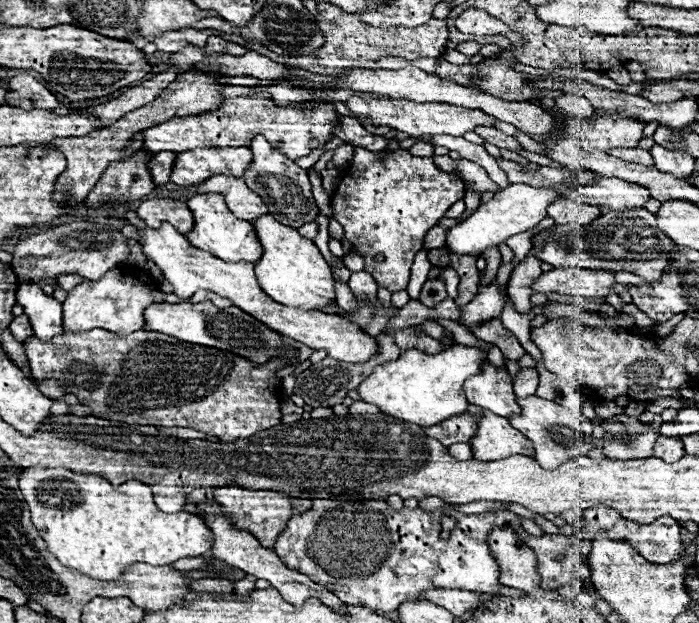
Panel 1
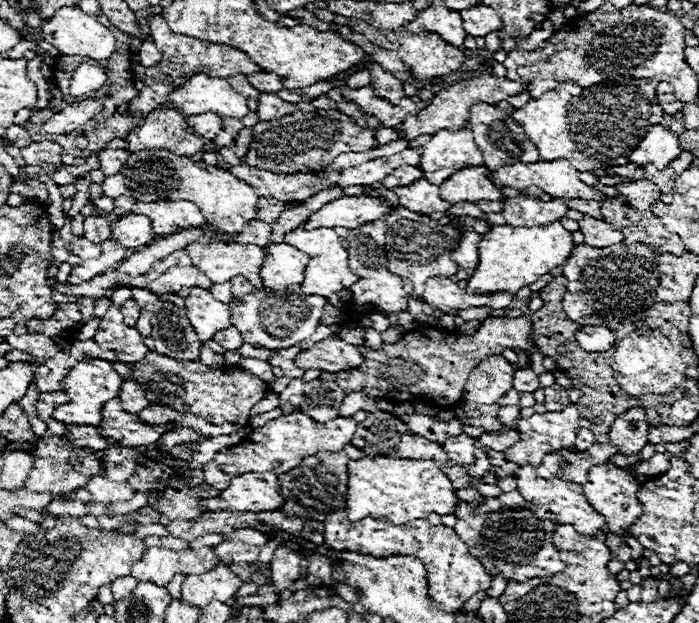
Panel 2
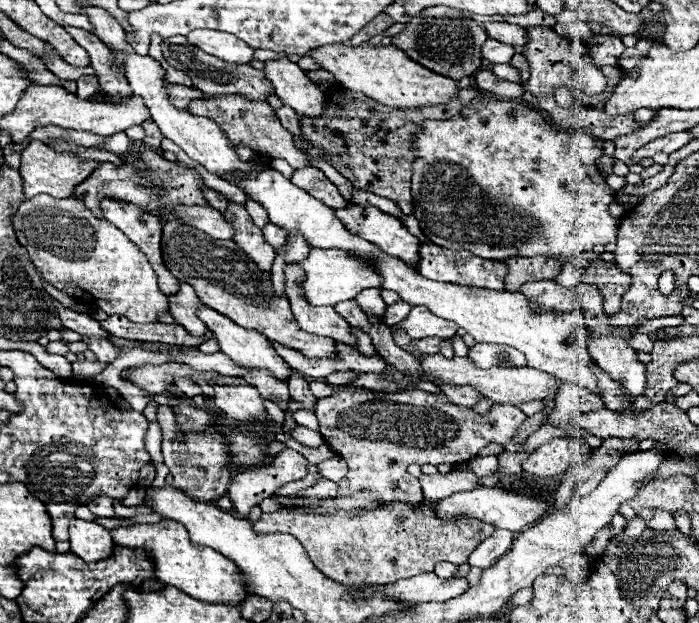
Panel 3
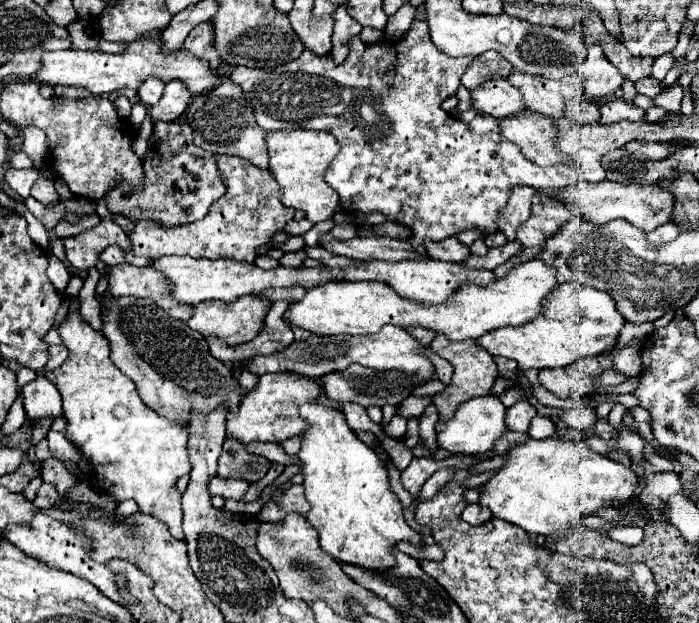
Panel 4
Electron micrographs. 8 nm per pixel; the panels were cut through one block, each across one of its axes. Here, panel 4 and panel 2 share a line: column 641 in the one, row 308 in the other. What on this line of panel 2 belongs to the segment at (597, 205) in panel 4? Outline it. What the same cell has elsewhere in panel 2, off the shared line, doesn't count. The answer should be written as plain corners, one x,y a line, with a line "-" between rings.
190,288
186,296
186,318
198,332
198,338
206,342
212,340
218,330
230,326
230,308
216,300
210,290

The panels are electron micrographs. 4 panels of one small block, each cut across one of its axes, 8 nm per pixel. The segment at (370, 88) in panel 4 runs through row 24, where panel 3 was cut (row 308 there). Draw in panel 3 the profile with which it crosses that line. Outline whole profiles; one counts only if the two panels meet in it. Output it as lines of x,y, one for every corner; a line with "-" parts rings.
412,308
410,314
398,322
398,328
406,330
406,334
412,340
422,340
430,336
440,336
440,338
452,338
456,334
456,324
448,320
440,320
438,316
430,314
428,308

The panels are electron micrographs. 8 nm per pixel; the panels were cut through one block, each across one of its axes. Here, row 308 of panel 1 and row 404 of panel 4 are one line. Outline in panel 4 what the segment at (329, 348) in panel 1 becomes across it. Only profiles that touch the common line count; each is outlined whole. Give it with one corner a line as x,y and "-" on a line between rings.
282,372
282,374
264,374
260,376
258,386
252,392
246,392
238,414
228,414
226,432
236,440
250,442
284,442
302,434
308,428
308,422
300,418
298,408
304,402
318,402
324,386
314,378
304,378
298,374

